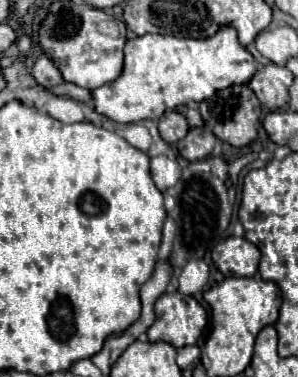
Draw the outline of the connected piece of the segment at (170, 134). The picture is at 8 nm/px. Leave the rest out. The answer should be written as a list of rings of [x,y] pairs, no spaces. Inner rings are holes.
[[[167,110],[159,120],[159,134],[169,144],[175,144],[177,140],[181,140],[187,134],[187,130],[189,130],[189,124],[181,112]]]

